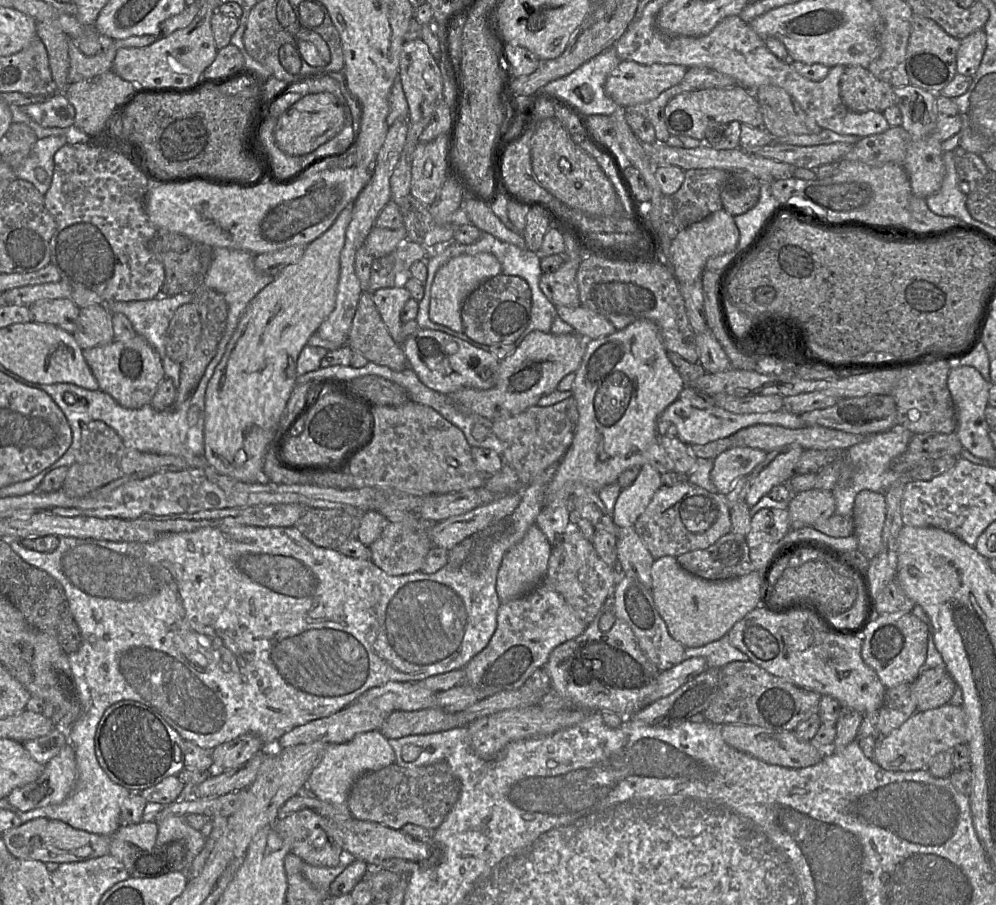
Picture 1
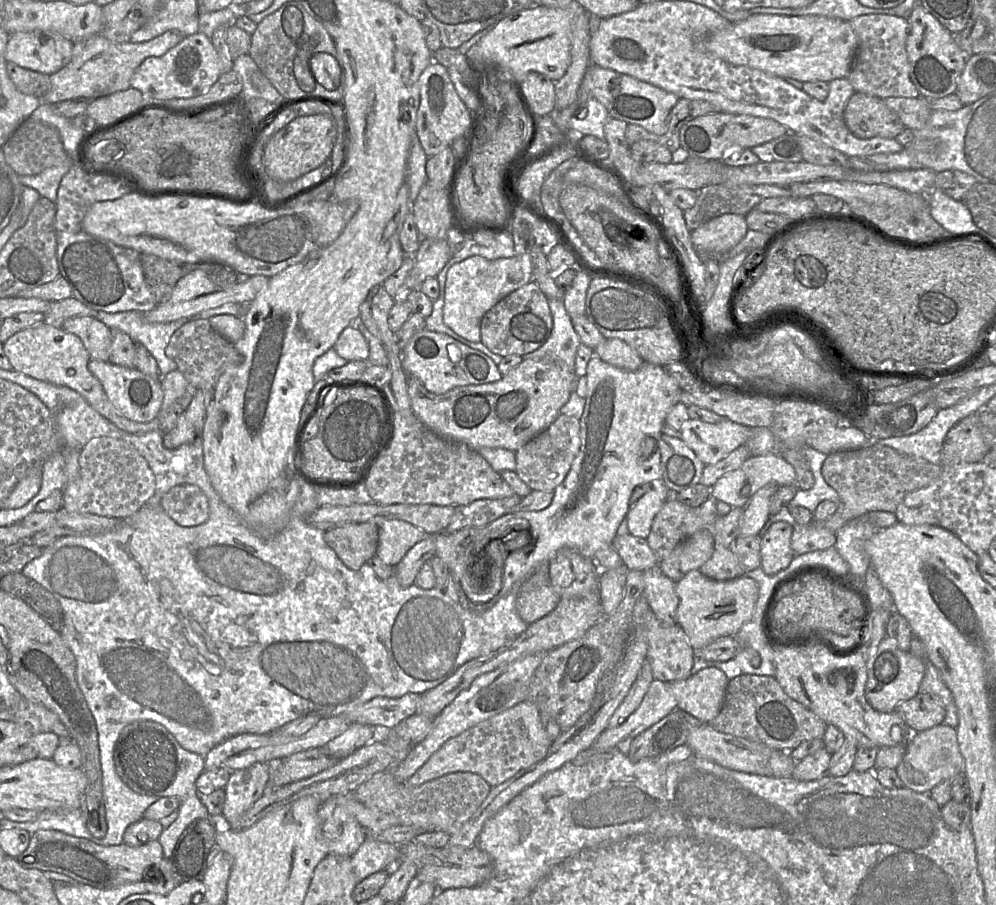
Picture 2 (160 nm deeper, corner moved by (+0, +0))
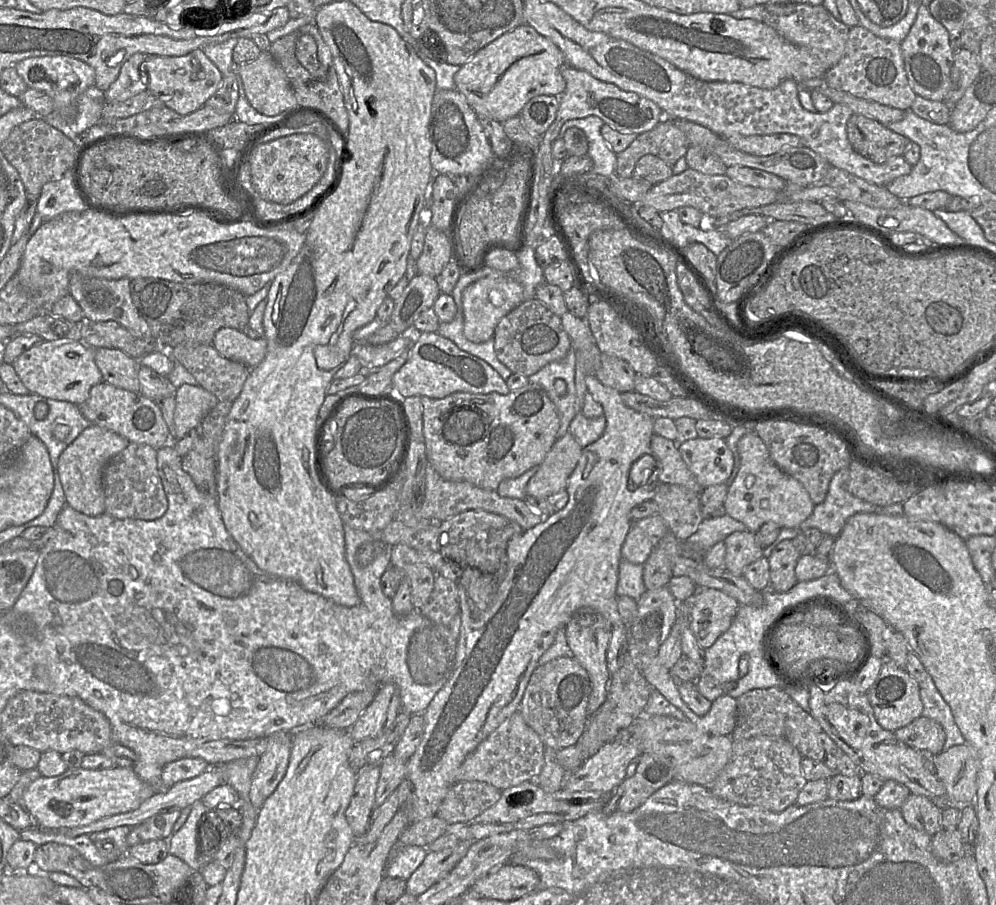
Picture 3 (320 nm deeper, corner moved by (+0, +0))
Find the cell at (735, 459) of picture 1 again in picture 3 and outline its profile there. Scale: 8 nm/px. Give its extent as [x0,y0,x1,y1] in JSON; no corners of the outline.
[723,431,815,533]

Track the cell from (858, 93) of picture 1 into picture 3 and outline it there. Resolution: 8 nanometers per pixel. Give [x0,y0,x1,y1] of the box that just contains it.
[847,113,912,164]

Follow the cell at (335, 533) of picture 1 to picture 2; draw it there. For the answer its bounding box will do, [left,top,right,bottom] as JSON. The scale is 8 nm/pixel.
[324,522,378,571]

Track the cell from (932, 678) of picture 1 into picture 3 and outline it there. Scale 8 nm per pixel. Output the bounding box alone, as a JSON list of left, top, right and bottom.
[894,715,945,756]

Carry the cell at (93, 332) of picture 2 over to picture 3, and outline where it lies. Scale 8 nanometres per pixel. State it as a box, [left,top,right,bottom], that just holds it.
[94,347,140,393]

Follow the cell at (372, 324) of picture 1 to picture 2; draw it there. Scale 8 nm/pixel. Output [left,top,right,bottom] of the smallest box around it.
[406,357,576,453]

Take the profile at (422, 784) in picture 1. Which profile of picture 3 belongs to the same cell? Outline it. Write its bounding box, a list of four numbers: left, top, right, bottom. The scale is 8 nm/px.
[436,782,501,824]

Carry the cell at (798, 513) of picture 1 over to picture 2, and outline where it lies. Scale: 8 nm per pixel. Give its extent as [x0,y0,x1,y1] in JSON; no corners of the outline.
[791,521,836,556]

